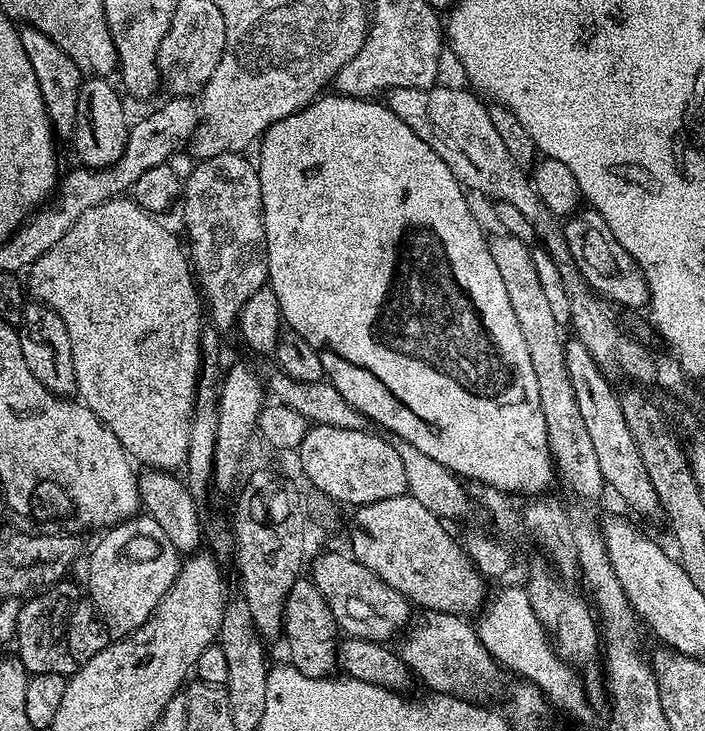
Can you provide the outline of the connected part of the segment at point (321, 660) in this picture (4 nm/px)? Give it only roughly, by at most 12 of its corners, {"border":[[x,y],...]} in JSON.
{"border":[[311,579],[284,603],[291,667],[337,671],[338,623]]}

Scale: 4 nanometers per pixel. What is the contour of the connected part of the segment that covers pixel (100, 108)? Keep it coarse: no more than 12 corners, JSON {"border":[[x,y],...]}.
{"border":[[108,78],[80,85],[70,143],[85,168],[126,150],[130,119]]}

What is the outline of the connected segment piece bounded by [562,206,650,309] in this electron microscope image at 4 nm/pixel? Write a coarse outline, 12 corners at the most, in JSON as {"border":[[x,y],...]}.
{"border":[[602,214],[563,221],[566,246],[595,293],[624,308],[650,299],[644,271]]}

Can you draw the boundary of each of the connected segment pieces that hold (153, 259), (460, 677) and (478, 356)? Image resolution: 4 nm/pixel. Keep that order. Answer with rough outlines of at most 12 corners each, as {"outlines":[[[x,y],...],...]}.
{"outlines":[[[132,198],[26,272],[137,465],[185,463],[202,296]],[[421,611],[398,653],[438,696],[479,701],[498,666],[457,613]],[[383,103],[259,141],[283,323],[465,481],[557,479],[465,189]]]}

